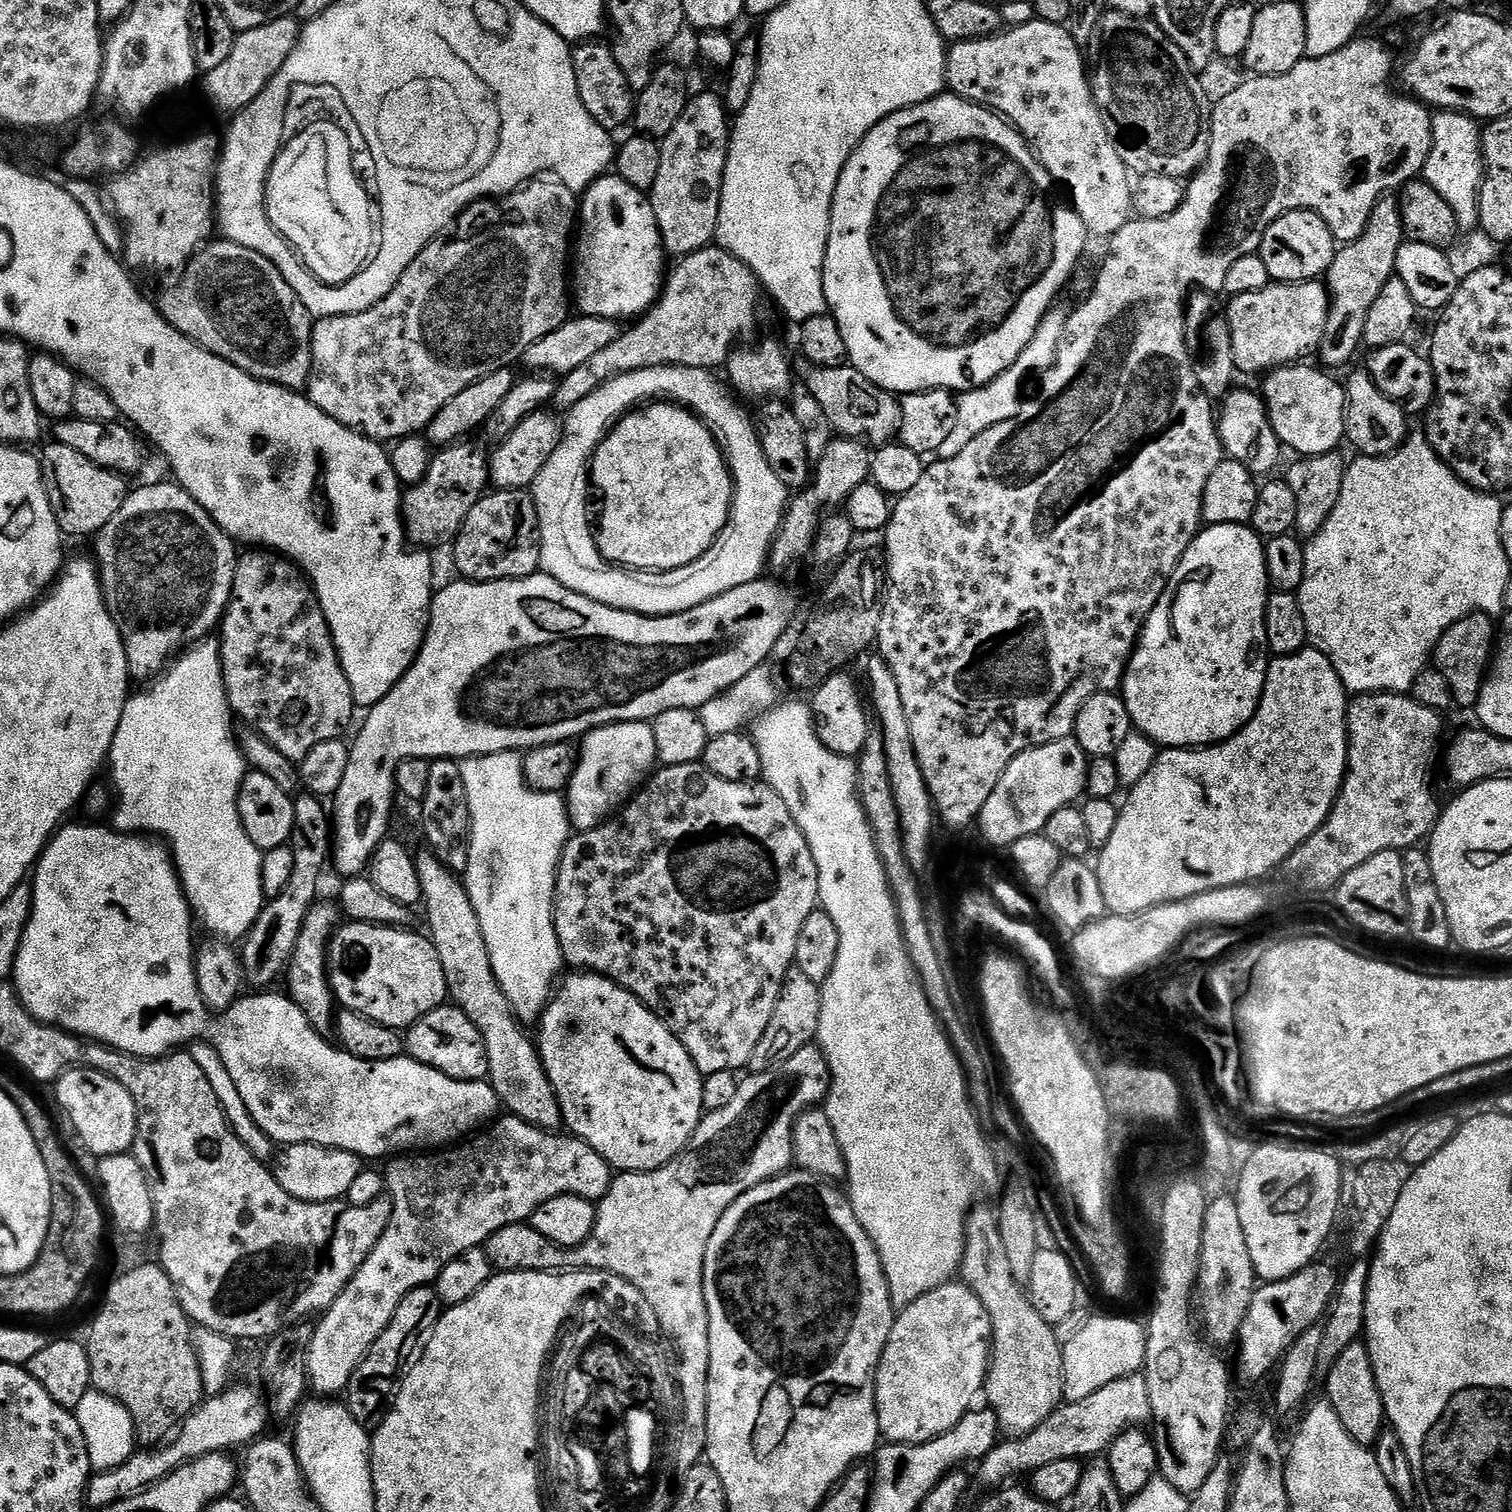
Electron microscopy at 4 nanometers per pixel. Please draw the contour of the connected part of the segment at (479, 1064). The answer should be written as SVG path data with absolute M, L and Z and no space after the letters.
M441 1006L426 1014L406 1032L406 1052L412 1059L455 1080L484 1080L488 1074L486 1046L478 1026L455 1006Z

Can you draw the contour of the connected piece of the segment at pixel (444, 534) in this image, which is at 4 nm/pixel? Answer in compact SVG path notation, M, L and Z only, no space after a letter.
M465 438L441 447L432 457L426 478L403 489L400 517L404 520L404 534L409 545L420 550L433 550L443 544L451 545L466 522L466 514L470 514L470 510L474 510L477 502L486 495L490 484L490 452L472 442Z

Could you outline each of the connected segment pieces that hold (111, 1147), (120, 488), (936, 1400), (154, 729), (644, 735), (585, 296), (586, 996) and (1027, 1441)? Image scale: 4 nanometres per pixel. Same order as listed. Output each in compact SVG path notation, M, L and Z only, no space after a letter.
M87 1066L79 1068L70 1068L54 1085L56 1091L56 1100L60 1103L62 1111L68 1115L71 1131L80 1135L82 1142L86 1142L86 1146L91 1150L93 1156L103 1158L105 1156L122 1156L133 1151L136 1143L136 1134L140 1131L140 1116L136 1112L136 1103L134 1098L130 1098L130 1094L126 1090L126 1086L122 1086L114 1078L110 1078L106 1074L96 1072Z
M49 442L44 453L39 453L38 459L54 518L65 537L95 537L104 529L106 522L110 522L110 518L122 510L122 502L126 502L130 491L129 477L98 466L90 462L90 458L82 458L78 450L70 450L70 446L55 442Z
M949 1282L922 1294L910 1306L899 1309L894 1326L890 1330L890 1338L886 1342L886 1350L880 1359L880 1365L876 1368L876 1413L878 1414L878 1426L880 1435L885 1441L894 1444L925 1444L953 1428L956 1423L967 1414L977 1403L984 1387L984 1379L988 1373L990 1363L990 1345L992 1343L992 1327L990 1326L990 1314L986 1314L986 1306L978 1297L967 1288L963 1282Z
M205 638L199 644L180 653L167 665L166 671L157 676L147 685L145 692L129 695L126 706L122 710L122 722L118 722L118 734L114 734L112 748L108 752L107 767L112 767L112 784L114 789L114 807L111 809L111 823L115 831L129 834L151 834L166 842L176 862L176 874L180 878L180 885L184 888L184 896L188 900L188 906L192 909L193 917L204 923L204 928L216 938L223 938L228 942L236 942L247 937L248 931L254 926L254 922L260 917L264 909L266 897L262 890L262 852L250 842L246 830L242 826L242 818L238 814L238 794L246 775L244 755L240 752L237 737L232 736L232 724L234 725L234 713L228 707L228 695L224 689L224 675L220 665L220 646L215 639Z
M631 720L587 732L579 741L576 769L566 789L569 825L576 832L585 832L603 824L644 787L657 764L651 723Z
M605 174L583 192L578 204L578 220L578 239L574 244L575 307L577 304L583 315L601 316L617 322L643 316L660 299L666 279L666 253L651 199L645 193L634 190L634 186L620 176Z
M577 971L576 976L565 975L562 983L555 989L554 995L544 1007L544 1012L538 1021L540 1027L540 1040L538 1036L538 1047L540 1050L540 1061L550 1078L550 1086L554 1086L554 1094L560 1103L563 1127L571 1135L585 1140L595 1152L602 1154L602 1158L617 1173L621 1172L649 1172L655 1168L661 1168L663 1164L668 1164L674 1160L678 1153L684 1151L692 1140L692 1135L696 1132L696 1127L700 1125L702 1117L705 1115L702 1106L702 1082L704 1076L698 1070L698 1066L690 1058L686 1046L678 1042L678 1038L667 1026L646 1007L638 997L630 994L622 986L618 986L614 981L607 980L604 976L597 976L594 972Z
M1142 1374L1118 1378L1110 1382L1110 1386L1102 1386L1102 1390L1094 1390L1081 1400L1070 1400L1061 1403L1030 1434L1026 1434L1017 1440L1001 1439L995 1448L979 1461L978 1468L984 1475L984 1480L989 1484L989 1489L996 1490L1007 1485L1011 1476L1019 1472L1031 1474L1037 1468L1050 1466L1050 1462L1059 1460L1083 1461L1084 1456L1096 1458L1099 1454L1107 1453L1113 1442L1122 1433L1130 1428L1138 1428L1147 1425L1152 1419L1150 1410L1150 1390L1146 1390L1146 1378Z

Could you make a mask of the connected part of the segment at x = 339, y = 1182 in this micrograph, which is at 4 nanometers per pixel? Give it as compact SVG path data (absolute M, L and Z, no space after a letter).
M290 1144L283 1149L280 1157L275 1157L276 1181L294 1198L310 1202L314 1206L328 1206L331 1200L343 1201L348 1195L354 1178L365 1171L365 1161L350 1150L338 1150L317 1144Z

